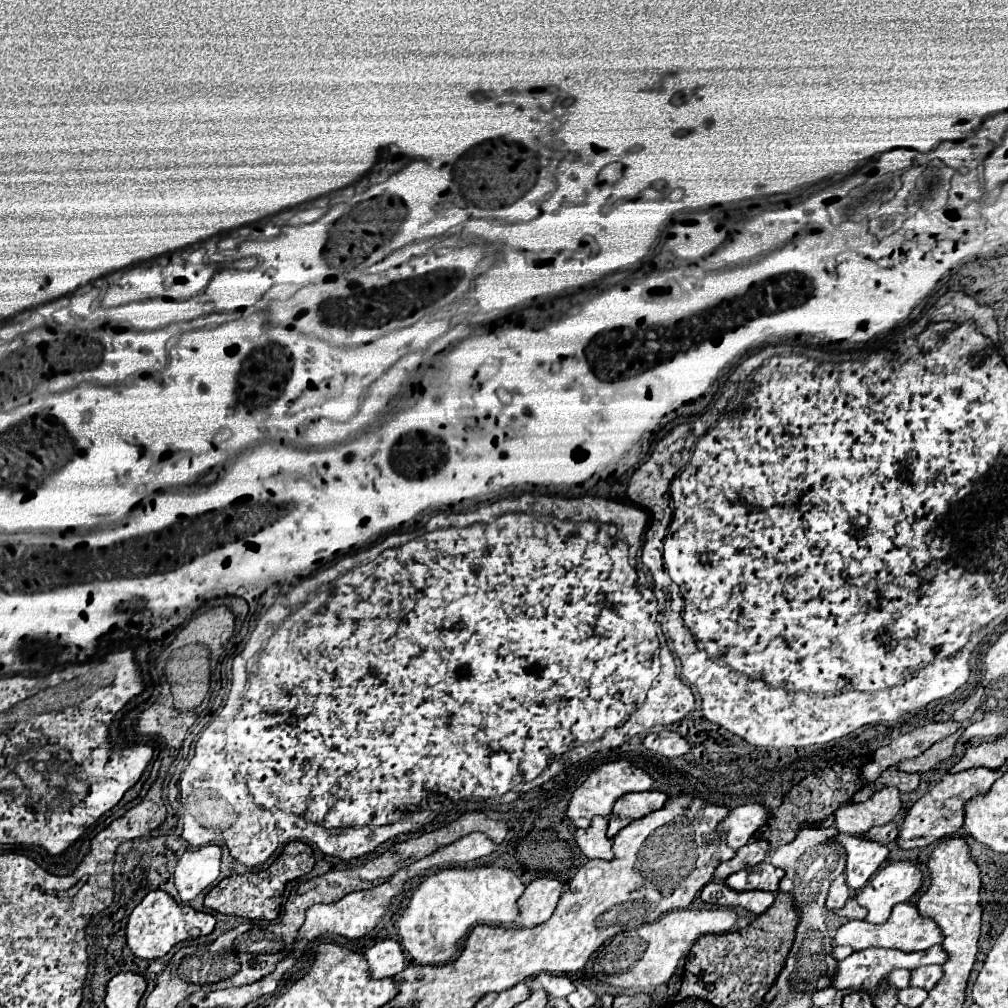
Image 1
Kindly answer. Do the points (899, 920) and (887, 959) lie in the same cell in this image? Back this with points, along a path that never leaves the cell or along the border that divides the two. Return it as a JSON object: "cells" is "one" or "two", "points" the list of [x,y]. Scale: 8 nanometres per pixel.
{"cells":"two","points":[[854,951],[877,947],[901,950],[901,952],[918,952],[928,950],[936,945],[942,945]]}

